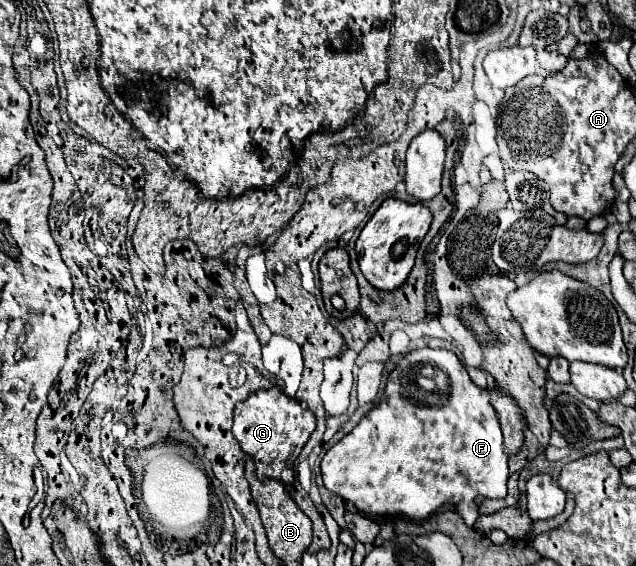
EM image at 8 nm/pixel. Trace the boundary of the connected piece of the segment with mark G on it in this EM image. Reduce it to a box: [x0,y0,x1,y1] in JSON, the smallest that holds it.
[232,387,316,485]

